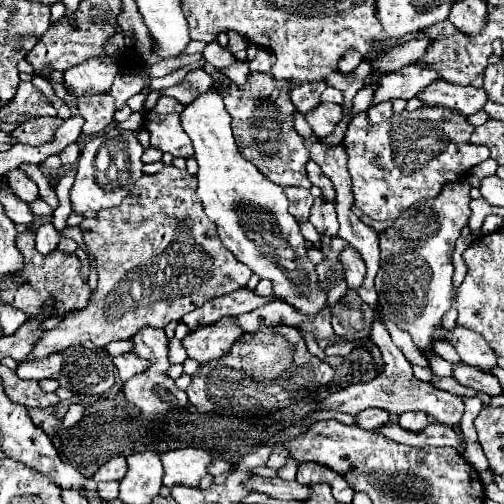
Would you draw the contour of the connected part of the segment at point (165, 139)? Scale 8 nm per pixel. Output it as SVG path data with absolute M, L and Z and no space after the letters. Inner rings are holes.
M160 97L156 107L144 117L144 127L150 131L152 147L160 151L170 151L174 157L187 159L194 156L192 141L180 125L182 103L174 97Z

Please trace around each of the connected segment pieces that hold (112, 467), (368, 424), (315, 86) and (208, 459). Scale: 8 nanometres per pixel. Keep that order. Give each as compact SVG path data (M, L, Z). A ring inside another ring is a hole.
M116 455L112 457L110 461L106 461L96 473L94 473L94 481L100 483L100 481L120 481L124 475L126 475L126 457L124 455Z
M366 409L366 411L360 411L358 413L358 427L370 431L382 423L388 423L390 421L390 413L388 411L378 411L378 409Z
M304 83L292 91L292 103L296 111L306 115L312 107L318 107L320 93L326 89L326 83Z
M186 447L162 453L164 485L168 487L198 485L200 479L208 473L212 461L214 461L212 453L198 447Z

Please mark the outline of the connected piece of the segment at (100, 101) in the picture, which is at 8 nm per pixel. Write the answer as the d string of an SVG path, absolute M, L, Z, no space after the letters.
M108 95L78 97L78 115L84 117L84 135L100 133L114 119L114 99Z

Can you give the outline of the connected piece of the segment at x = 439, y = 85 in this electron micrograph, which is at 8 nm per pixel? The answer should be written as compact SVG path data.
M436 79L428 87L424 87L416 97L424 107L446 107L464 115L480 111L488 101L488 93L482 87L464 87L446 83L442 79Z

